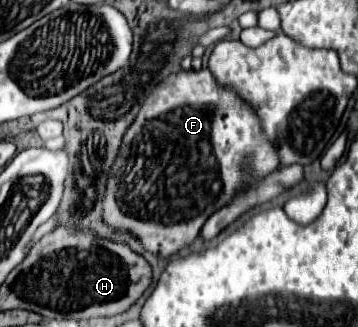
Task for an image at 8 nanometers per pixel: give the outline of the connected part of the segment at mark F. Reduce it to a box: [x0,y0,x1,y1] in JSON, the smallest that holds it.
[104,69,280,257]

